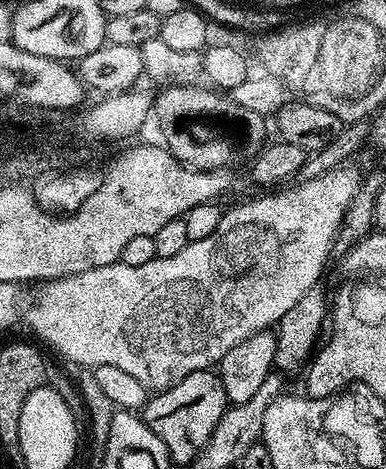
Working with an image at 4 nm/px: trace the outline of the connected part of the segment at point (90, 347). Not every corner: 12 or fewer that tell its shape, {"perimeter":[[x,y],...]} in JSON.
{"perimeter":[[361,172],[227,208],[177,255],[55,277],[26,317],[148,391],[277,326]]}

